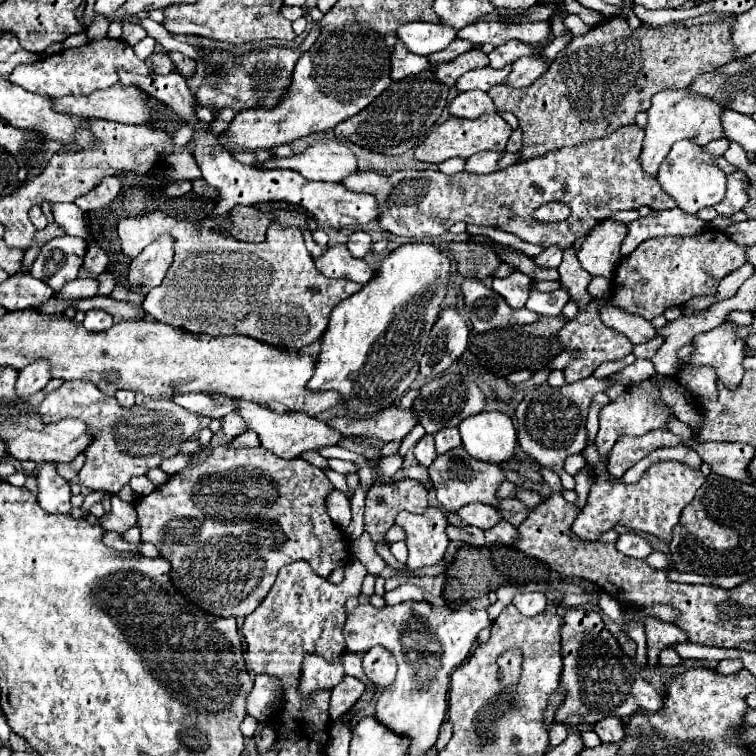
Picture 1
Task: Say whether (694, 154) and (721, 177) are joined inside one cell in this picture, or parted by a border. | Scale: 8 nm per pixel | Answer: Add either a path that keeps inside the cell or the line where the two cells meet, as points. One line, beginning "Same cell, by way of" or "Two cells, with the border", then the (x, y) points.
Same cell, by way of (698, 175)

